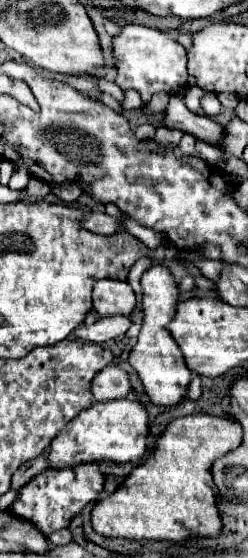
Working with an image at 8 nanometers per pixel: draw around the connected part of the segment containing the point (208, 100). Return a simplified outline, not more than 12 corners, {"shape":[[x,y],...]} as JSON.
{"shape":[[216,94],[202,96],[202,110],[218,116],[222,104]]}

